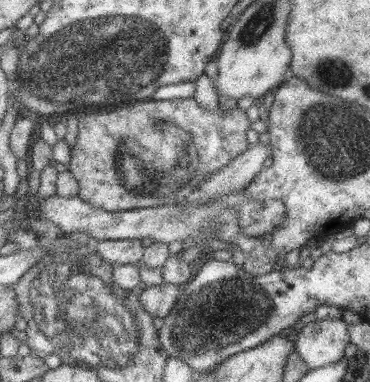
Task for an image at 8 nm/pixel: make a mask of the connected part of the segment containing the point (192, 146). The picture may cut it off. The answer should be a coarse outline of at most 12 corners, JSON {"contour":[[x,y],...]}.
{"contour":[[245,110],[80,114],[68,171],[105,211],[163,206],[248,148]]}

